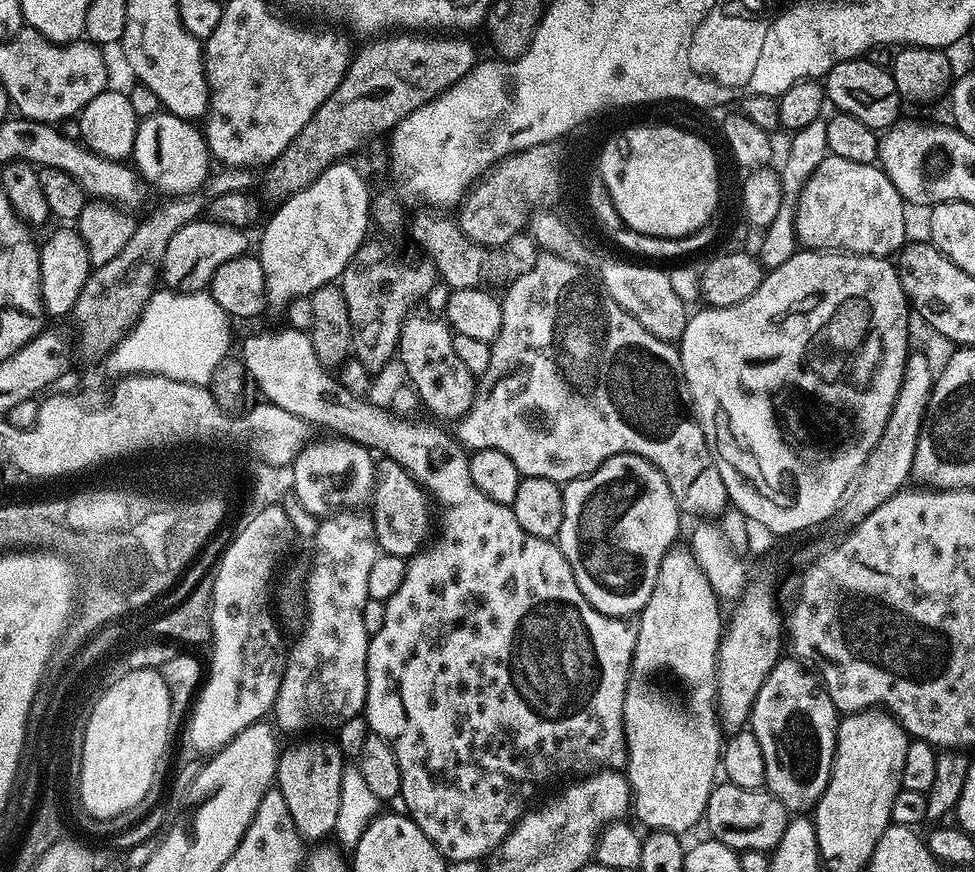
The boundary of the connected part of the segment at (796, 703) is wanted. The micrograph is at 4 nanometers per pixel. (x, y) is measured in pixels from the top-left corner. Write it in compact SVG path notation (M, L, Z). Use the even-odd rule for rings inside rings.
M782 658L772 669L766 678L766 682L762 682L762 690L758 690L758 698L752 703L752 714L750 717L750 731L758 738L758 746L762 746L762 758L766 758L766 788L772 795L784 803L785 808L792 814L804 814L809 810L815 809L820 795L826 790L828 779L832 773L832 759L836 753L836 726L838 723L838 713L834 702L830 698L827 688L823 683L801 661L795 658Z

